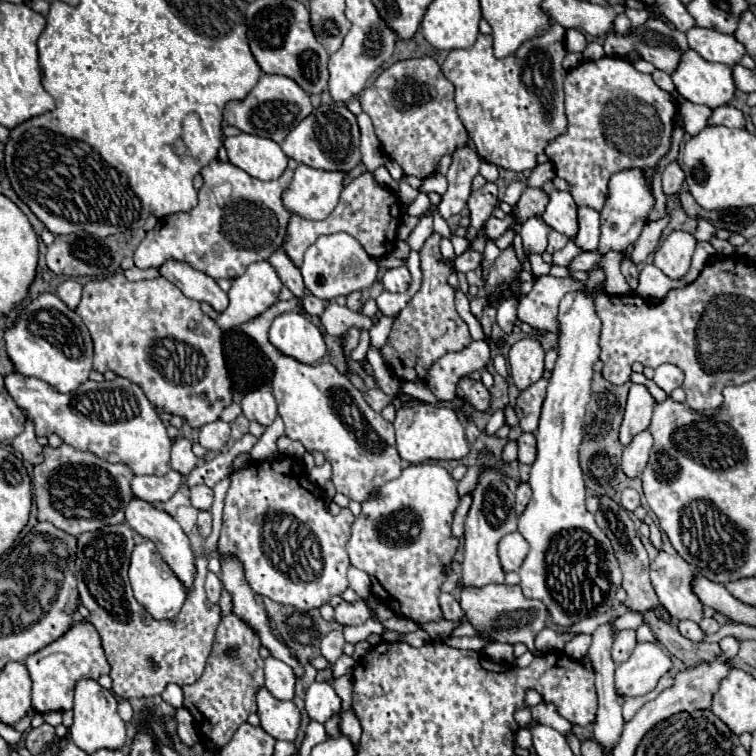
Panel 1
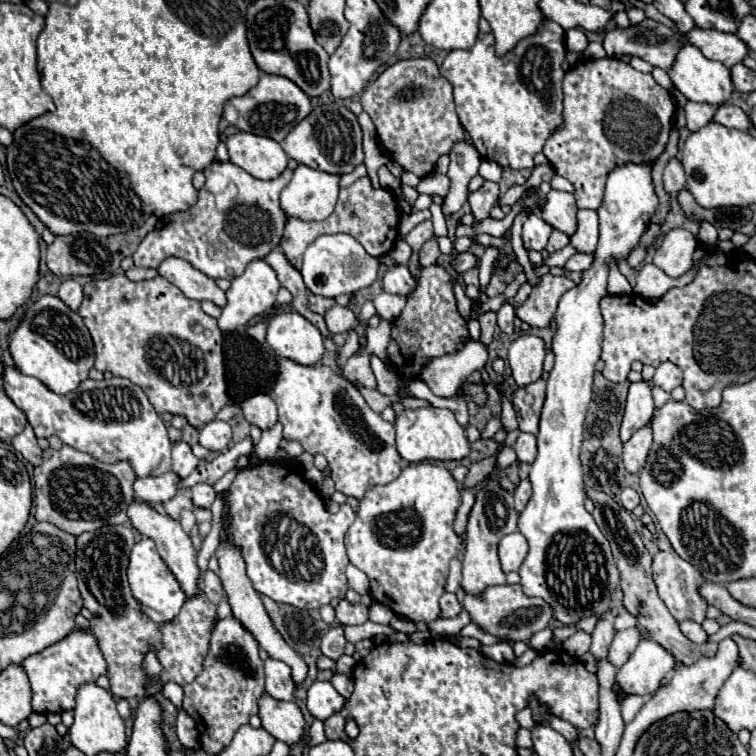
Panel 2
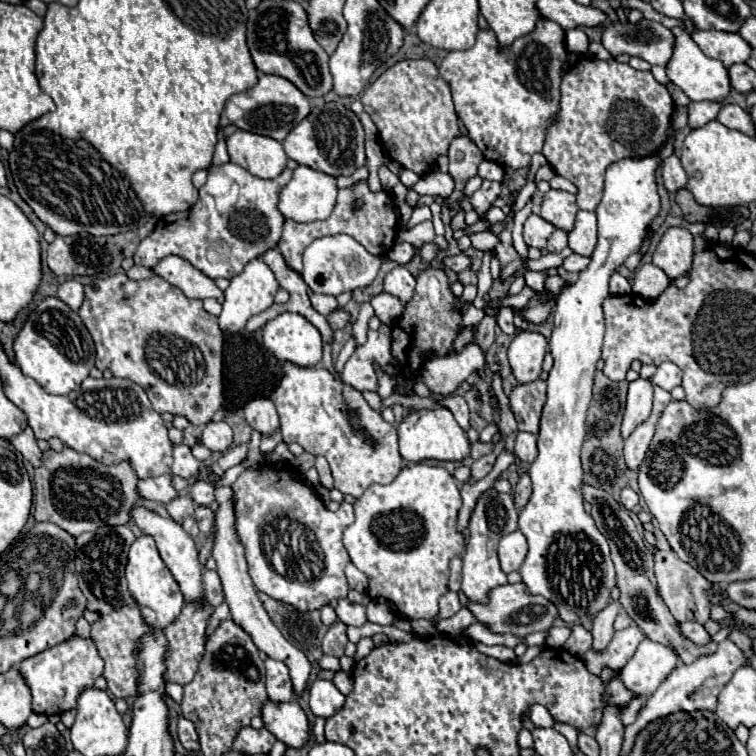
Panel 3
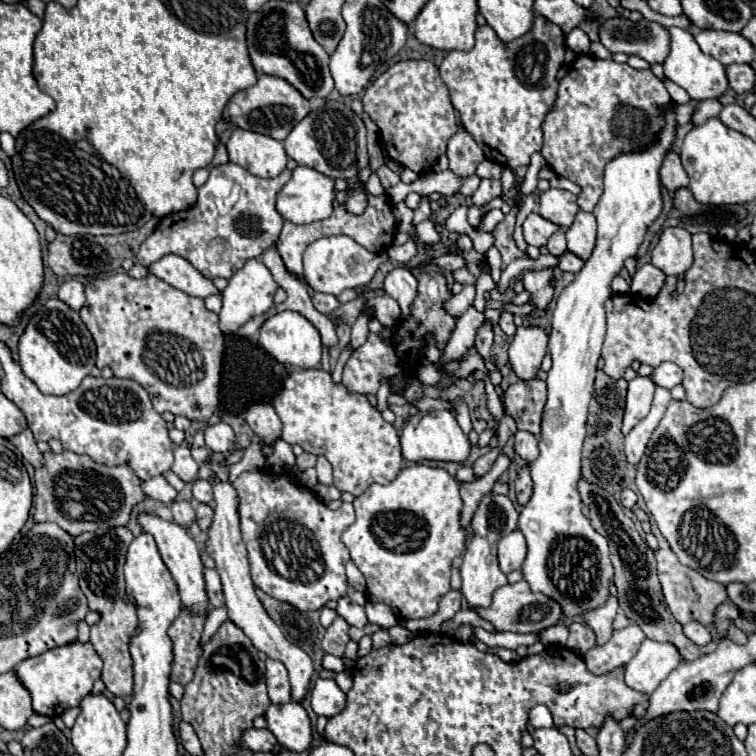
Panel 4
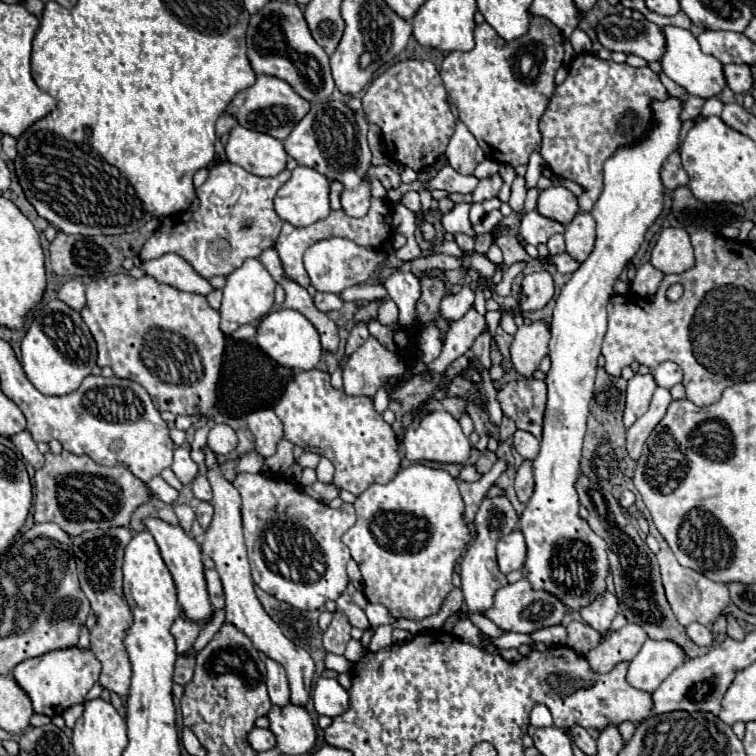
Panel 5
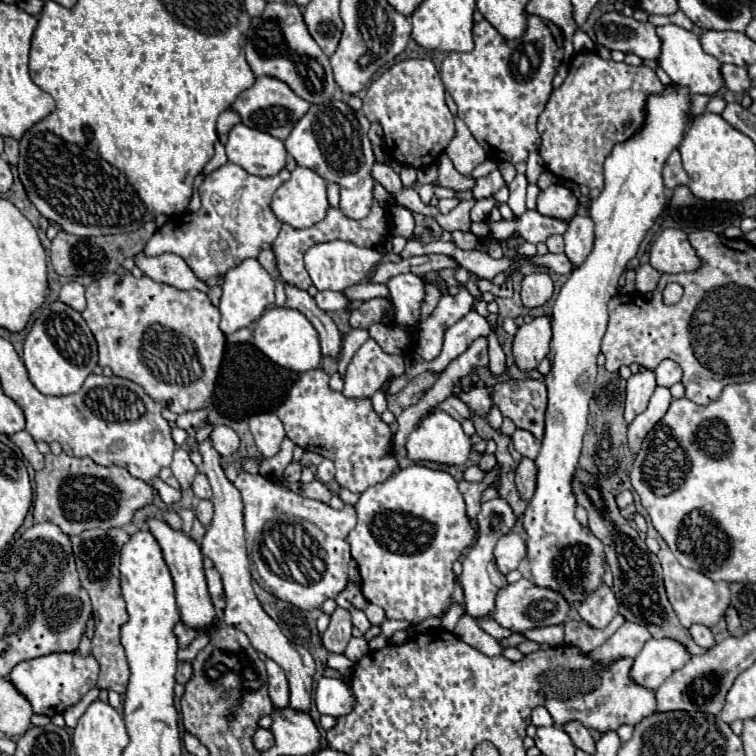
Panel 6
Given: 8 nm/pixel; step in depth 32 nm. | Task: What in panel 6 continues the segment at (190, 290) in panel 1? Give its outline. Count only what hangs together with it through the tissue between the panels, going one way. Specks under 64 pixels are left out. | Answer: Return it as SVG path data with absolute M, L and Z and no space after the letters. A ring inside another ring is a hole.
M138 254L136 266L156 282L164 282L180 290L200 290L206 294L210 292L210 286L204 280L198 280L198 276L190 272L190 266L180 256L162 254L156 258L146 258Z

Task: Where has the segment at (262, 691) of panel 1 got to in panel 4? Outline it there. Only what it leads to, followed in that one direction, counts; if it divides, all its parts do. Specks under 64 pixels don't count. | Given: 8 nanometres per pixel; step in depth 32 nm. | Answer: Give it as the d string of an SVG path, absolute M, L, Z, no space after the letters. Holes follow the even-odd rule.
M298 702L270 704L264 712L268 730L276 736L284 750L302 752L312 742L312 724L306 710Z

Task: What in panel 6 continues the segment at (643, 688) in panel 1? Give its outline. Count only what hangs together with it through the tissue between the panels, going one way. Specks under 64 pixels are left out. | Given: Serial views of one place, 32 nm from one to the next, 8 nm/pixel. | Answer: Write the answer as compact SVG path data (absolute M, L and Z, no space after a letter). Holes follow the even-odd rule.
M670 638L648 640L642 652L634 658L630 668L630 680L642 688L656 690L674 670L682 668L690 660L686 648Z

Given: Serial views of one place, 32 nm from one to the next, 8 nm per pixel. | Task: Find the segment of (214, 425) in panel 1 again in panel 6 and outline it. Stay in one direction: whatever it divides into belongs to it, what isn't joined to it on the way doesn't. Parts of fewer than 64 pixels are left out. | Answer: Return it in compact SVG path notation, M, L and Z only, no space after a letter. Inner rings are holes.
M214 426L212 432L210 432L210 442L214 446L214 450L220 454L220 456L230 456L238 450L240 446L240 440L238 440L238 434L232 430L232 428L226 428L226 426Z

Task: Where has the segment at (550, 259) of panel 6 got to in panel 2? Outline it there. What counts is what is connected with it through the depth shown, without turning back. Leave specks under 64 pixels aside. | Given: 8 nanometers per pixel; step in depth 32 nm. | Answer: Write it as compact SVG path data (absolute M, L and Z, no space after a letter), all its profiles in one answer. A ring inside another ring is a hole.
M574 254L574 256L566 262L566 270L584 272L586 268L590 268L592 262L594 262L594 254Z

